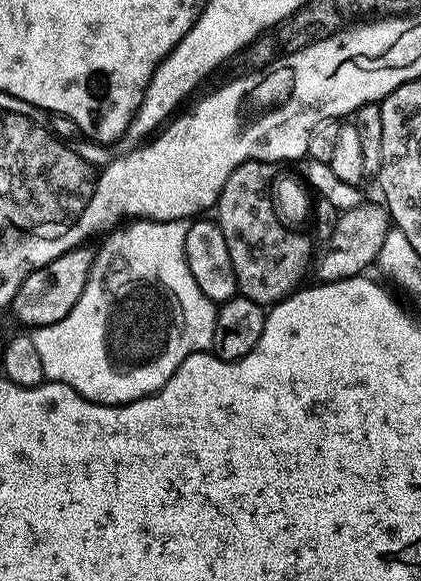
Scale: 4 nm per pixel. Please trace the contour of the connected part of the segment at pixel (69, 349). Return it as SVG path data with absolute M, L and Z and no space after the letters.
M135 220L106 235L103 248L95 255L85 292L73 304L73 312L65 320L57 320L57 324L36 326L30 331L45 368L45 379L69 384L69 388L90 402L123 406L156 394L188 356L212 349L217 306L197 288L197 280L193 280L193 272L189 270L185 256L187 227L186 221Z

